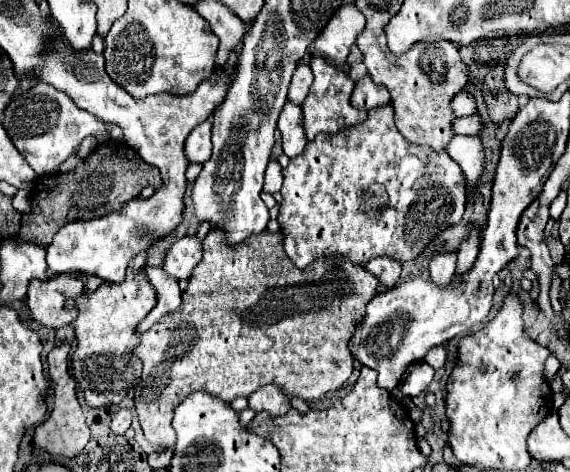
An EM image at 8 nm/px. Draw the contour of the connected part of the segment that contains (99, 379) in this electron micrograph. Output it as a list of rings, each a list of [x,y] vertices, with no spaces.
[[[147,252],[137,254],[127,268],[125,282],[103,282],[95,292],[81,294],[81,298],[75,300],[79,316],[75,320],[77,348],[73,352],[71,366],[89,406],[97,408],[119,404],[129,390],[139,384],[143,364],[133,356],[133,350],[139,344],[137,326],[157,304],[157,292],[143,272],[145,262]]]

